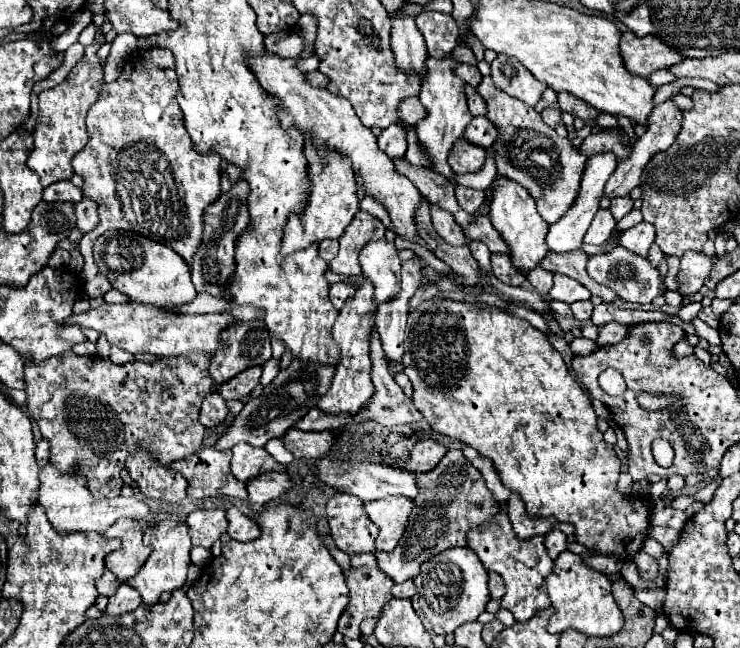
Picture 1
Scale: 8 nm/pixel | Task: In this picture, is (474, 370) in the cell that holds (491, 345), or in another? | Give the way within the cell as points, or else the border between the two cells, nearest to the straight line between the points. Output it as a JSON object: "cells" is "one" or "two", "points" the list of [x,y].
{"cells":"one","points":[[472,360]]}

